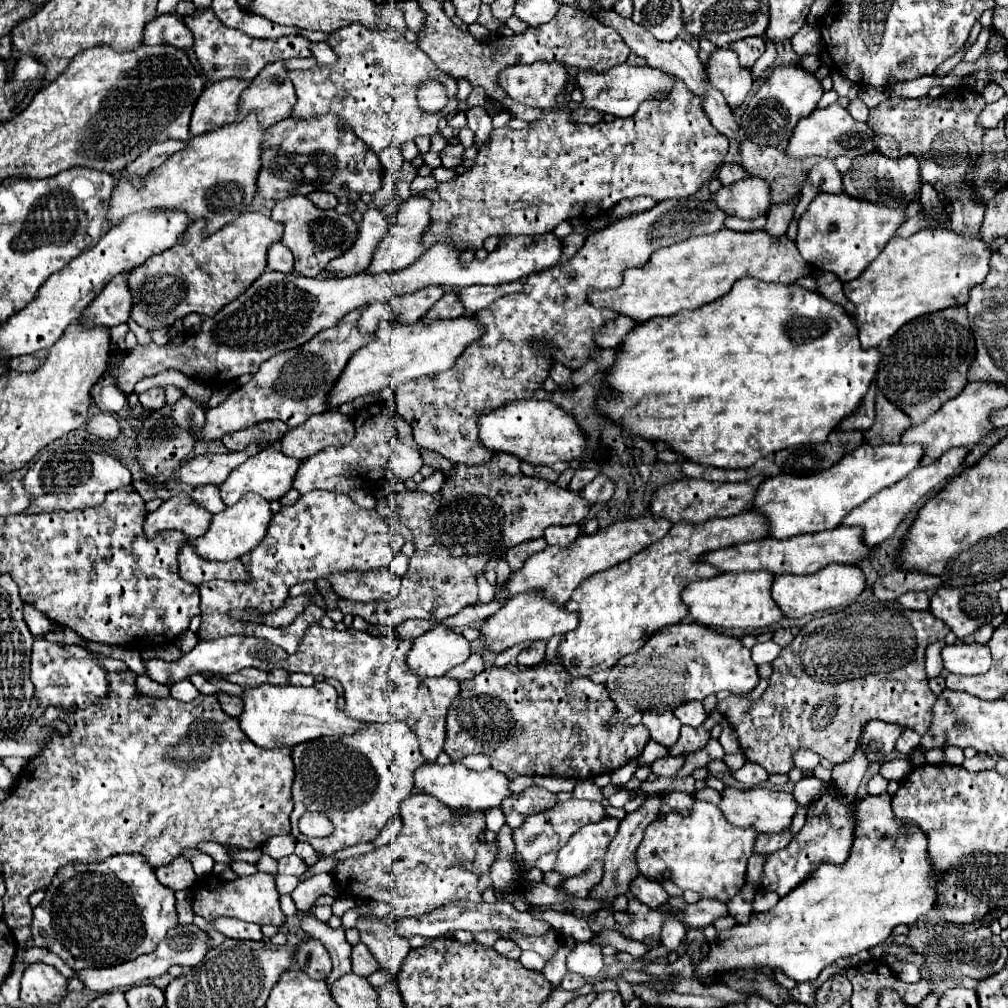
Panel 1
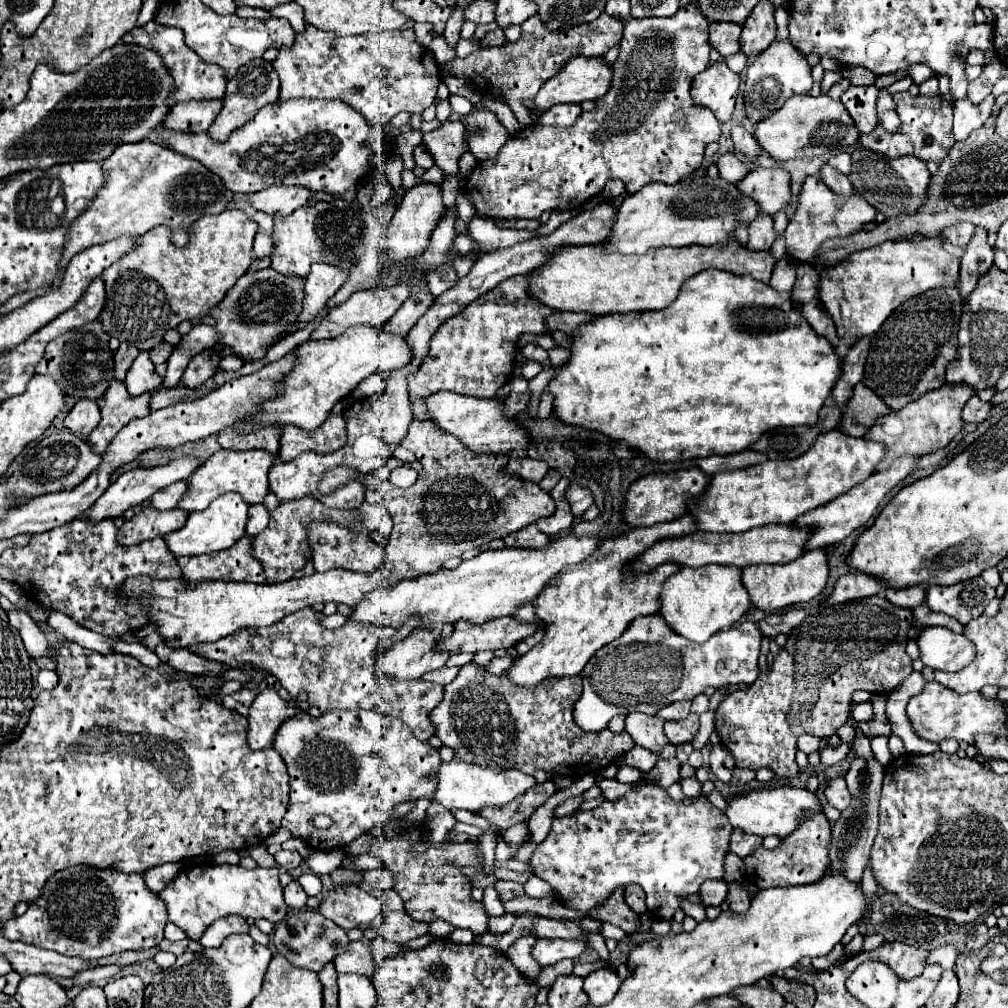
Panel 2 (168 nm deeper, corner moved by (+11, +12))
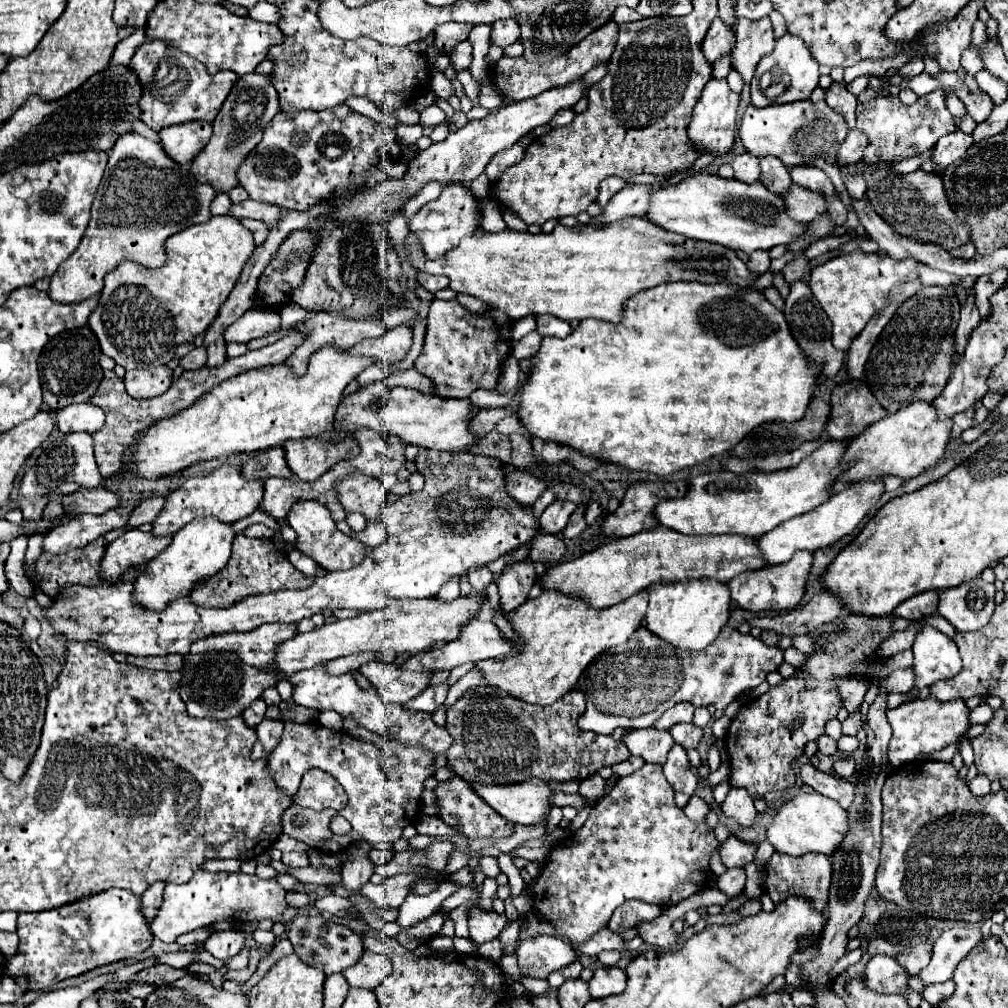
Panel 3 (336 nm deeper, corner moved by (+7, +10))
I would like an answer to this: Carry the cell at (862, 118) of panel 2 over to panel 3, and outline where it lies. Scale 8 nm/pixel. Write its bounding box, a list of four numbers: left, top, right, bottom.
[835,128,867,166]

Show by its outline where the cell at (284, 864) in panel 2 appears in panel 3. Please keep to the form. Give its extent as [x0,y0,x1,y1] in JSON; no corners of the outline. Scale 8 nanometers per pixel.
[281,852,309,868]

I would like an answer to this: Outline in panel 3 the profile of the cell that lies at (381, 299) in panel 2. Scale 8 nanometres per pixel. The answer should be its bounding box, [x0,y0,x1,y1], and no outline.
[285,312,385,376]

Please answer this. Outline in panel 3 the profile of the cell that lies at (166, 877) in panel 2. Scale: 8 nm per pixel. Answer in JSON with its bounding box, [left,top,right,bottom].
[141,882,165,922]

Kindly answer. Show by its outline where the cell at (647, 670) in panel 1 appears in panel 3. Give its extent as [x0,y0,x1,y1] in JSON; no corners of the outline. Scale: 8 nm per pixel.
[577,626,783,734]

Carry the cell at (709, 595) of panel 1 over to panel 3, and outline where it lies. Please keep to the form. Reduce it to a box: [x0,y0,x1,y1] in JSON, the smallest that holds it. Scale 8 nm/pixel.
[643,580,731,650]

